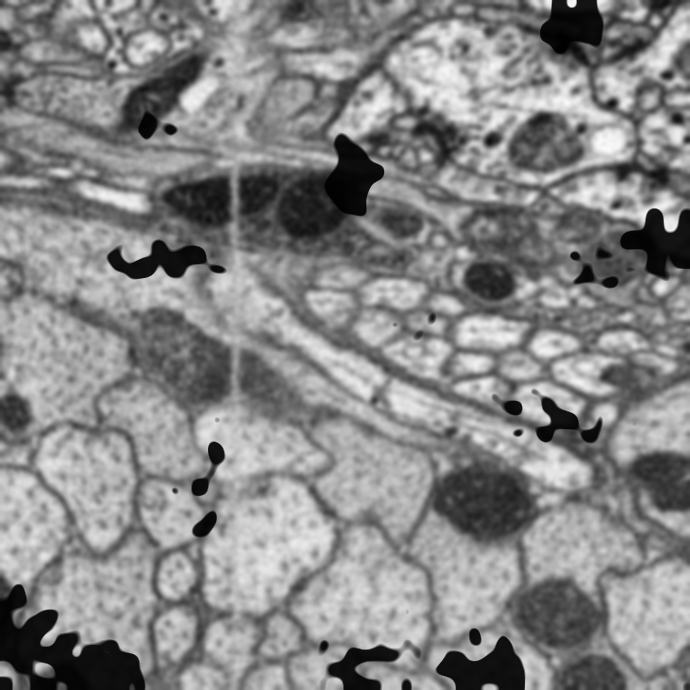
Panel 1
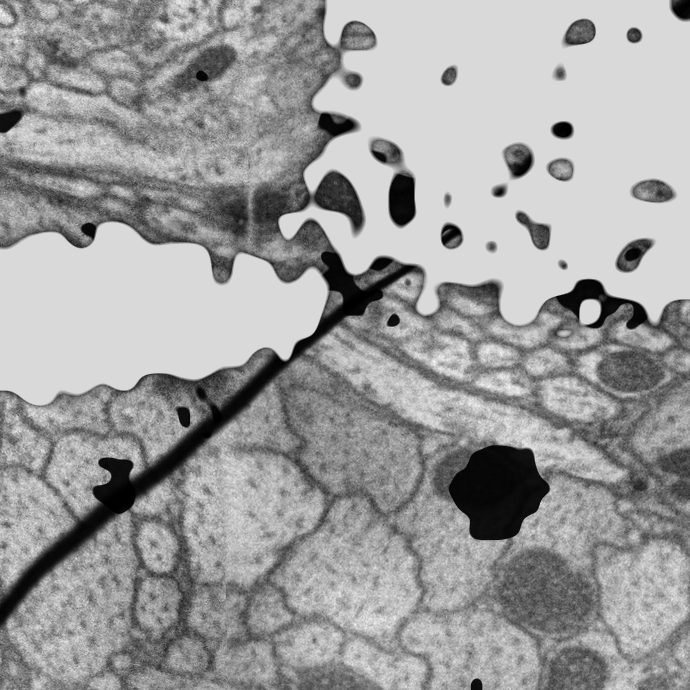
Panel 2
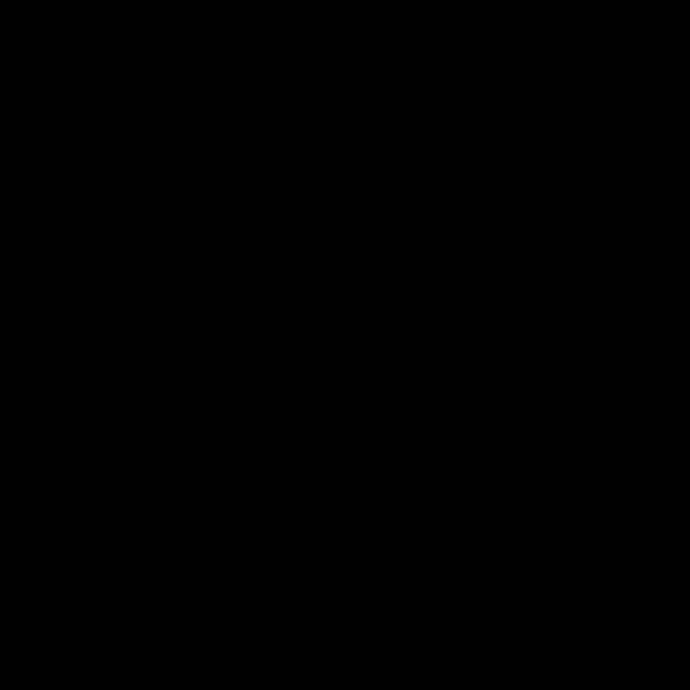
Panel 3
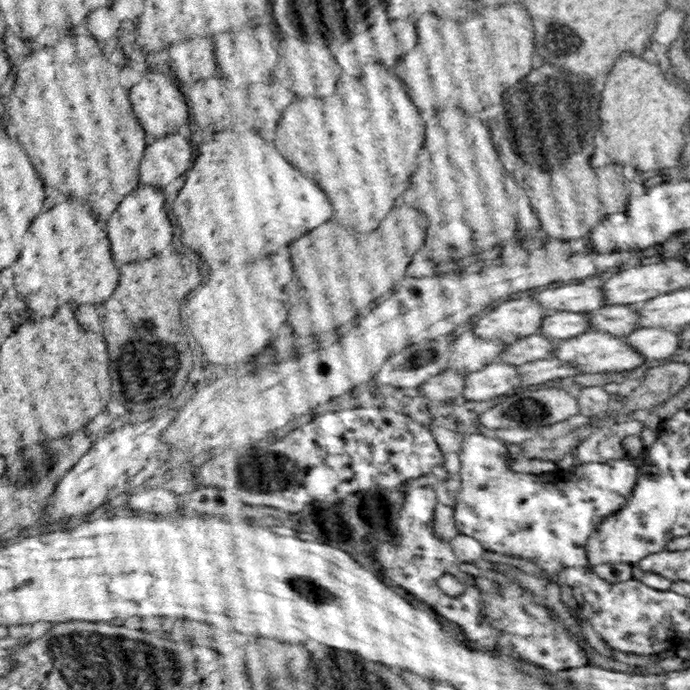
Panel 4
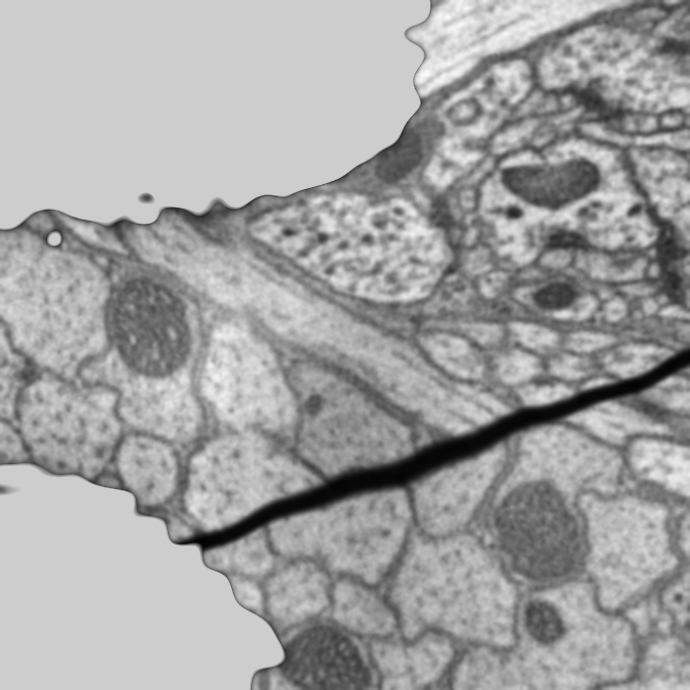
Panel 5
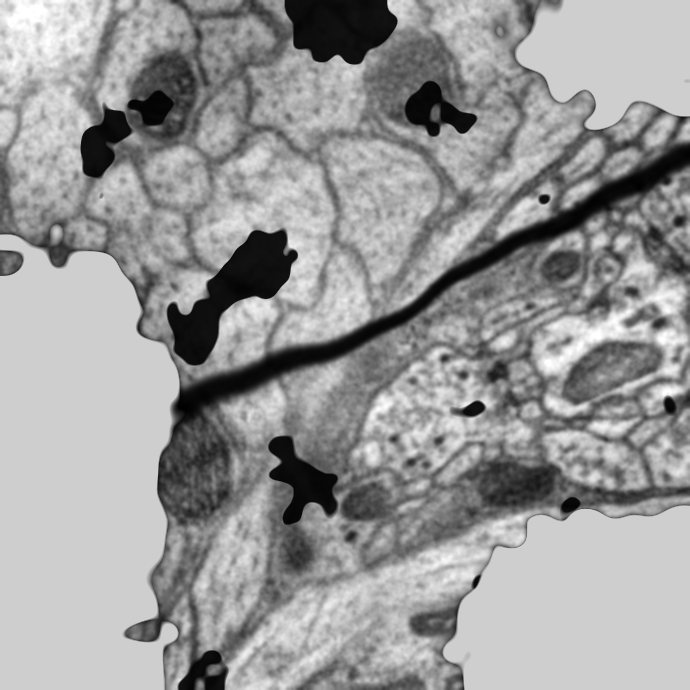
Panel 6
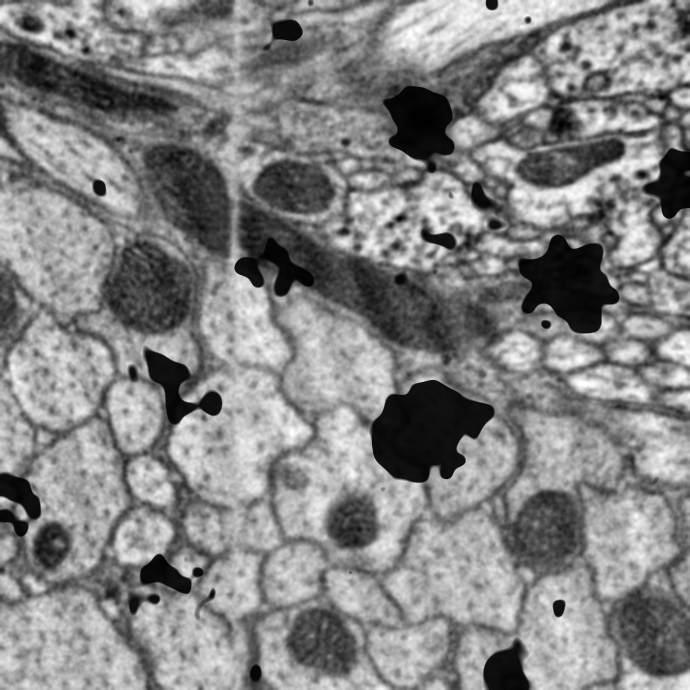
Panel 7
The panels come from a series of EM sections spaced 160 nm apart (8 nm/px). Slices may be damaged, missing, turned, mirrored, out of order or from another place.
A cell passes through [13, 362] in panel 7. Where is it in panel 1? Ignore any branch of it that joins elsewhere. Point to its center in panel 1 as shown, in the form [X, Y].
[94, 473]

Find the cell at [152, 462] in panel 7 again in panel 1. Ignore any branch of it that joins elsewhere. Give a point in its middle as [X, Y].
[176, 575]

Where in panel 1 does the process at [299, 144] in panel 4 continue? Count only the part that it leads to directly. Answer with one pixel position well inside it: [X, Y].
[372, 599]

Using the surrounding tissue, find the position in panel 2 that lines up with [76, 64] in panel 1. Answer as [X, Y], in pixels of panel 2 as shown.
[82, 71]

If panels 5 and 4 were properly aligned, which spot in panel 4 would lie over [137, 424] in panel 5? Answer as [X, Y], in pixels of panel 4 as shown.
[128, 284]

